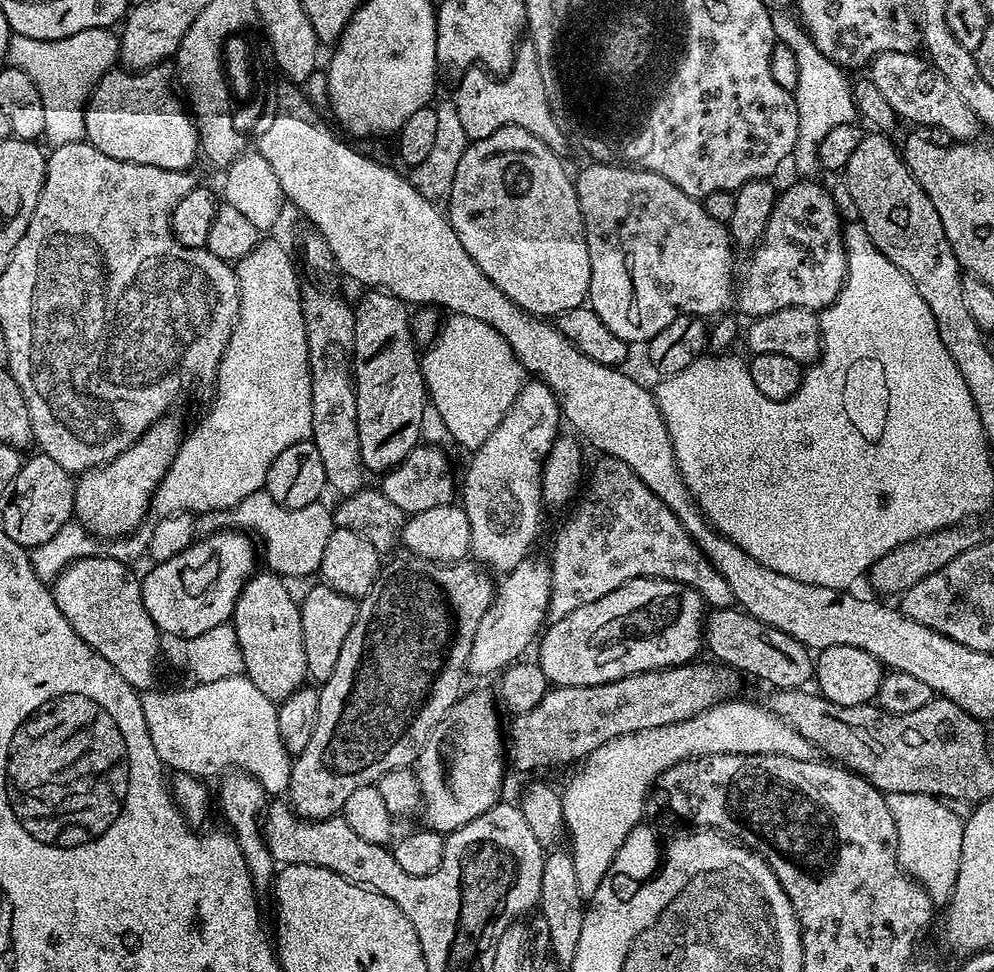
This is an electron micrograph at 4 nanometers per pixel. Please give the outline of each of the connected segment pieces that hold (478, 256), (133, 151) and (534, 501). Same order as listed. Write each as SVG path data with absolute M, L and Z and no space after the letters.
M499 128L497 132L490 134L490 138L482 138L469 143L465 147L462 158L456 167L452 186L448 189L446 197L448 224L454 230L454 234L458 234L458 242L462 242L466 254L470 254L470 258L482 270L482 274L506 298L514 301L523 312L527 312L537 318L555 318L561 312L581 307L587 301L588 287L590 286L590 254L586 246L586 238L584 237L584 219L580 213L580 203L576 197L576 186L573 177L570 172L568 176L568 172L564 169L564 164L560 159L561 157L549 150L541 140L534 138L534 134L530 134L521 128Z
M163 63L143 70L116 71L108 71L88 98L82 129L83 135L88 135L85 136L87 143L115 160L158 166L175 172L191 169L196 152L198 156L201 151L202 141L193 117L186 111L174 87L169 65Z
M532 378L521 383L512 404L495 430L490 434L482 446L471 453L472 461L462 476L462 507L466 518L470 522L470 556L477 565L489 564L493 573L507 574L513 572L523 560L529 559L528 550L536 536L536 526L542 509L540 494L540 473L542 462L547 460L552 444L558 438L562 428L562 413L560 403L548 385L539 378Z

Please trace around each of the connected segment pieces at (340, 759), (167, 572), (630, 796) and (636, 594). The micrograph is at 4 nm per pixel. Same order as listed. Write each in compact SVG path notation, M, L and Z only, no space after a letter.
M405 555L405 560L392 560L383 565L380 575L372 583L372 588L359 601L356 610L356 621L338 654L338 662L334 670L323 681L319 689L320 701L316 714L316 724L312 727L310 742L292 760L292 773L288 779L286 800L297 817L306 820L328 820L337 815L343 809L344 804L358 790L367 784L375 785L388 771L395 768L408 768L420 753L420 748L428 740L428 735L435 728L444 713L452 707L453 703L460 699L462 687L460 683L466 680L468 667L468 655L470 654L470 642L482 614L492 605L494 599L494 580L491 575L483 576L481 569L472 562L456 562L453 564L437 564L435 560L423 560L421 556Z
M240 530L201 535L174 558L152 566L148 577L142 580L142 598L157 629L189 641L198 634L206 634L206 630L214 630L214 626L229 623L236 599L257 567L251 539L251 535Z
M733 698L707 708L689 720L620 736L594 750L579 765L580 773L562 788L562 799L564 826L567 835L572 835L570 853L581 897L592 897L630 830L645 819L644 795L670 766L697 756L722 754L813 759L813 746L802 738L802 734L798 734L785 720L778 719L767 707L758 708L743 700Z
M640 576L637 580L628 580L622 586L618 586L618 590L610 590L610 594L606 594L602 598L598 598L589 604L578 606L578 610L571 612L566 618L551 621L543 629L542 635L539 637L540 657L538 663L540 668L546 674L549 682L556 686L569 688L570 686L598 686L606 682L614 682L621 680L627 676L633 676L639 672L659 672L662 668L676 668L680 664L690 664L697 659L696 656L700 650L702 652L702 631L705 624L706 605L700 593L695 588L690 588L685 584L679 584L673 580L653 580L651 576Z

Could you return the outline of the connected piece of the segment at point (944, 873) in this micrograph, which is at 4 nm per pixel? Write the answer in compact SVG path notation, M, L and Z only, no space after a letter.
M890 792L886 801L896 831L894 847L897 865L921 885L929 886L935 880L941 880L945 886L951 885L956 879L956 868L960 865L964 820L950 811L943 799L924 792Z

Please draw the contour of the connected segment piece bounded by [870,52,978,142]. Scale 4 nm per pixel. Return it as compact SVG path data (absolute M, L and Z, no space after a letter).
M881 52L880 55L872 57L871 68L870 79L877 87L878 94L889 103L901 121L904 119L909 120L913 126L924 125L946 130L952 142L968 142L973 139L972 134L976 128L978 129L976 115L966 106L966 102L962 102L962 98L958 98L958 94L950 86L946 86L946 78L942 78L942 74L938 74L923 55L916 52Z

